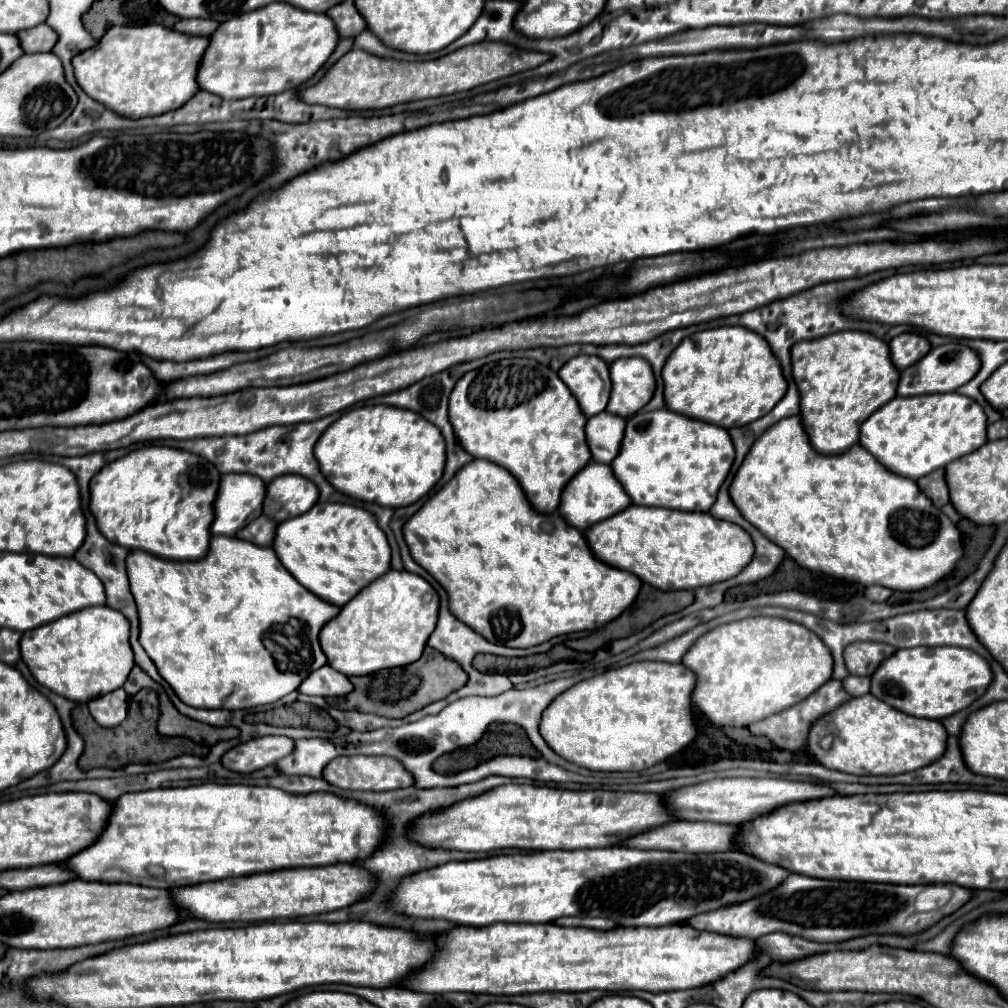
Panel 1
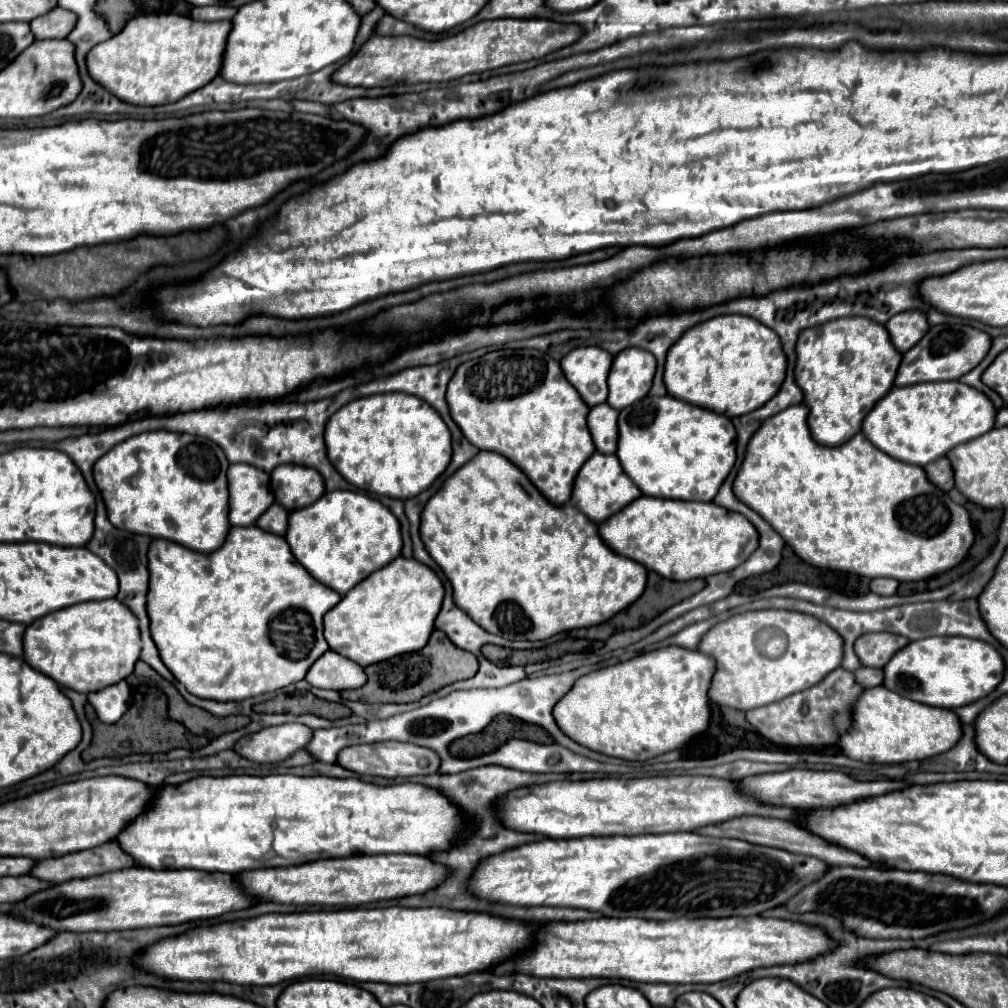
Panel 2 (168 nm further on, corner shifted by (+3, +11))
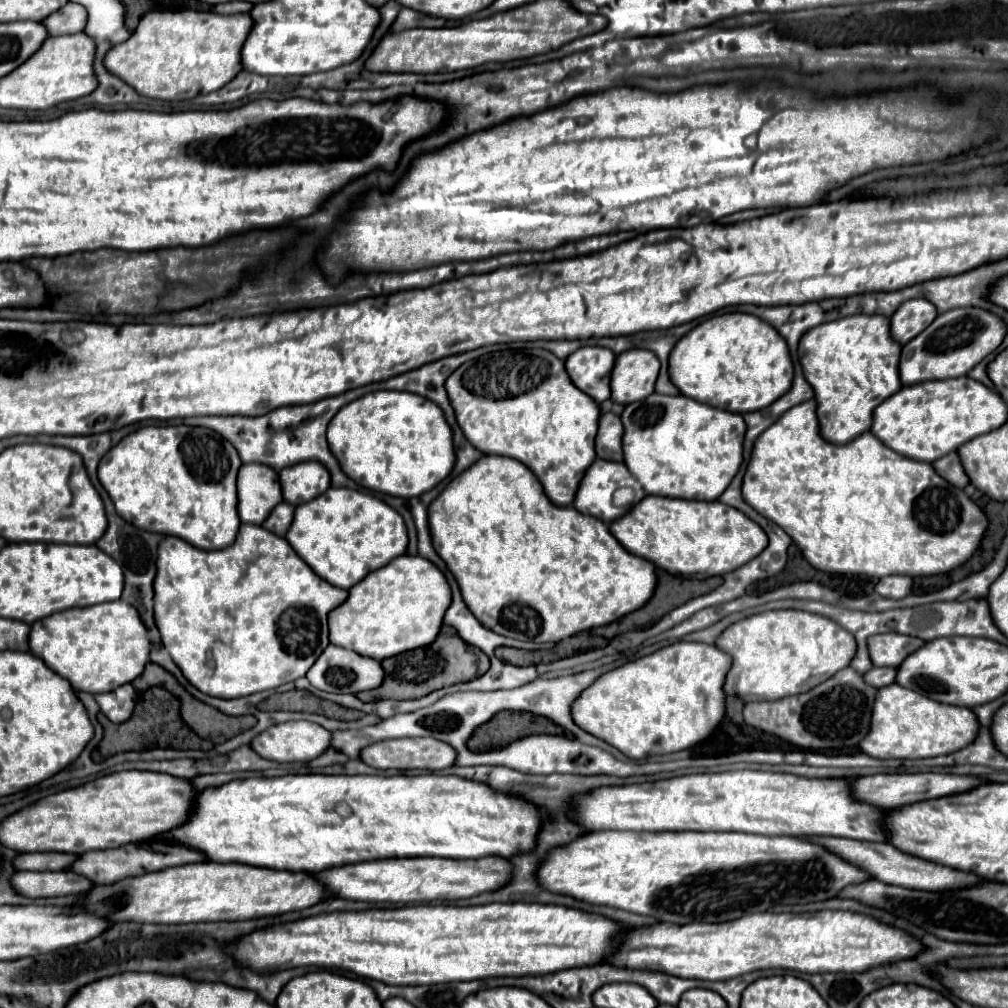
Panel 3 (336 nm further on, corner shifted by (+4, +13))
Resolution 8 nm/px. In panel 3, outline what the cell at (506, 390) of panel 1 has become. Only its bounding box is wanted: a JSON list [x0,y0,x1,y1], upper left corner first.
[446,349,600,505]

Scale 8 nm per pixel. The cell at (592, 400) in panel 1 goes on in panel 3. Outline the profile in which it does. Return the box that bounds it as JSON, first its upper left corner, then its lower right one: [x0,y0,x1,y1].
[566,347,616,403]

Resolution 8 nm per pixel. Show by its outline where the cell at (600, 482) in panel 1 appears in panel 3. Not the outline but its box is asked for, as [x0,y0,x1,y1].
[574,459,646,523]

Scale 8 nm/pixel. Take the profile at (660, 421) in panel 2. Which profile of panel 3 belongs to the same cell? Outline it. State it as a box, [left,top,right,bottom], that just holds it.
[622,393,744,501]

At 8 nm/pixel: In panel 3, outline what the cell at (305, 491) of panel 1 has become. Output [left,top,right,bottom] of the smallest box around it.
[280,461,330,505]

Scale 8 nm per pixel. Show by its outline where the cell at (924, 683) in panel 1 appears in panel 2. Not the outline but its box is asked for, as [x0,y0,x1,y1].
[883,637,1003,709]

